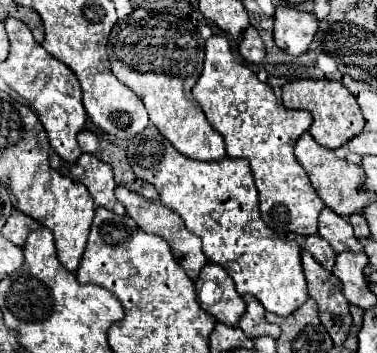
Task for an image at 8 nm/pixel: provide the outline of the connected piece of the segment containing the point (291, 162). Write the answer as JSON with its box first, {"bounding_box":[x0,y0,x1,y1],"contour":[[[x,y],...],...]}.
{"bounding_box":[193,36,325,234],"contour":[[[211,36],[205,42],[205,66],[203,72],[193,86],[193,96],[203,108],[209,124],[223,136],[225,146],[227,146],[227,156],[229,158],[247,158],[255,176],[255,186],[259,190],[259,210],[263,222],[277,234],[283,232],[295,232],[295,234],[317,234],[317,218],[321,210],[325,208],[323,200],[317,196],[315,188],[309,182],[307,172],[299,166],[293,146],[295,140],[309,130],[313,118],[307,110],[289,110],[281,104],[281,100],[273,94],[273,90],[265,84],[259,82],[257,74],[249,70],[245,64],[239,64],[233,58],[233,52],[229,48],[229,40],[225,36]]]}

